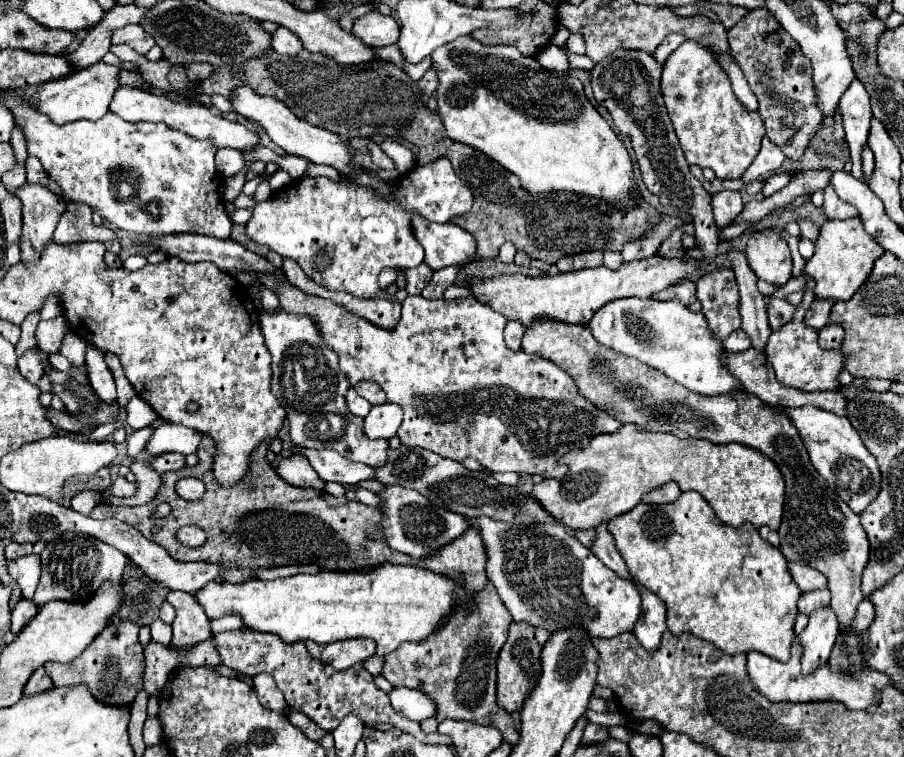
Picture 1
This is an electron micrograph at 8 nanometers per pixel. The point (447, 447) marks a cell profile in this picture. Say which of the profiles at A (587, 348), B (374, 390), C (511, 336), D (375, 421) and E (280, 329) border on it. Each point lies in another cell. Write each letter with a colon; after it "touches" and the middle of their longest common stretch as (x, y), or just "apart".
A: touches (573, 383)
B: touches (375, 383)
C: touches (505, 342)
D: touches (402, 414)
E: touches (321, 341)

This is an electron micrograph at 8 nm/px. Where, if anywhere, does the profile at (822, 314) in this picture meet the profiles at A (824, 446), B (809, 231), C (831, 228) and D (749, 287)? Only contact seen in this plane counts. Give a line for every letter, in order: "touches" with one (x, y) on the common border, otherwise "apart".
A: apart
B: apart
C: touches (824, 299)
D: apart

